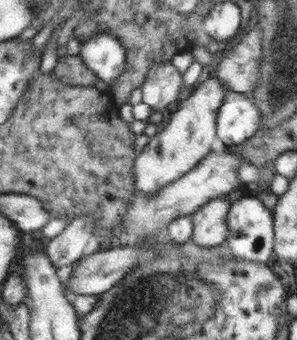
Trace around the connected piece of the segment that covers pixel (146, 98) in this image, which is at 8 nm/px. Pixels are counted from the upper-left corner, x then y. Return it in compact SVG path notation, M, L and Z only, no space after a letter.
M170 61L153 63L142 86L143 102L156 112L167 111L170 104L180 101L184 82L182 75Z

